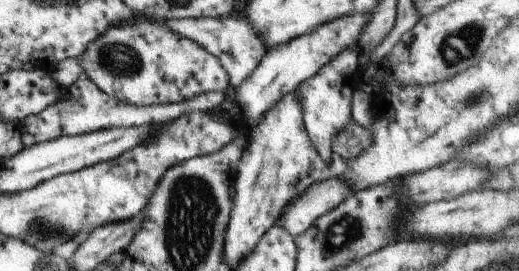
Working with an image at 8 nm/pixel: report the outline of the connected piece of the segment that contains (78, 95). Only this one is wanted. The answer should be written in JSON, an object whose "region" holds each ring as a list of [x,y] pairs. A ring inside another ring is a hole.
{"region":[[[81,76],[66,88],[64,96],[57,100],[55,104],[49,104],[49,107],[41,110],[39,114],[27,116],[27,118],[21,120],[19,125],[21,144],[23,144],[23,147],[29,147],[61,136],[78,136],[112,127],[142,126],[143,124],[163,125],[177,120],[185,112],[213,112],[216,107],[219,108],[224,98],[228,97],[229,92],[209,92],[200,96],[193,96],[193,98],[179,103],[133,106],[133,104],[120,102],[109,93],[101,92],[89,78]]]}

